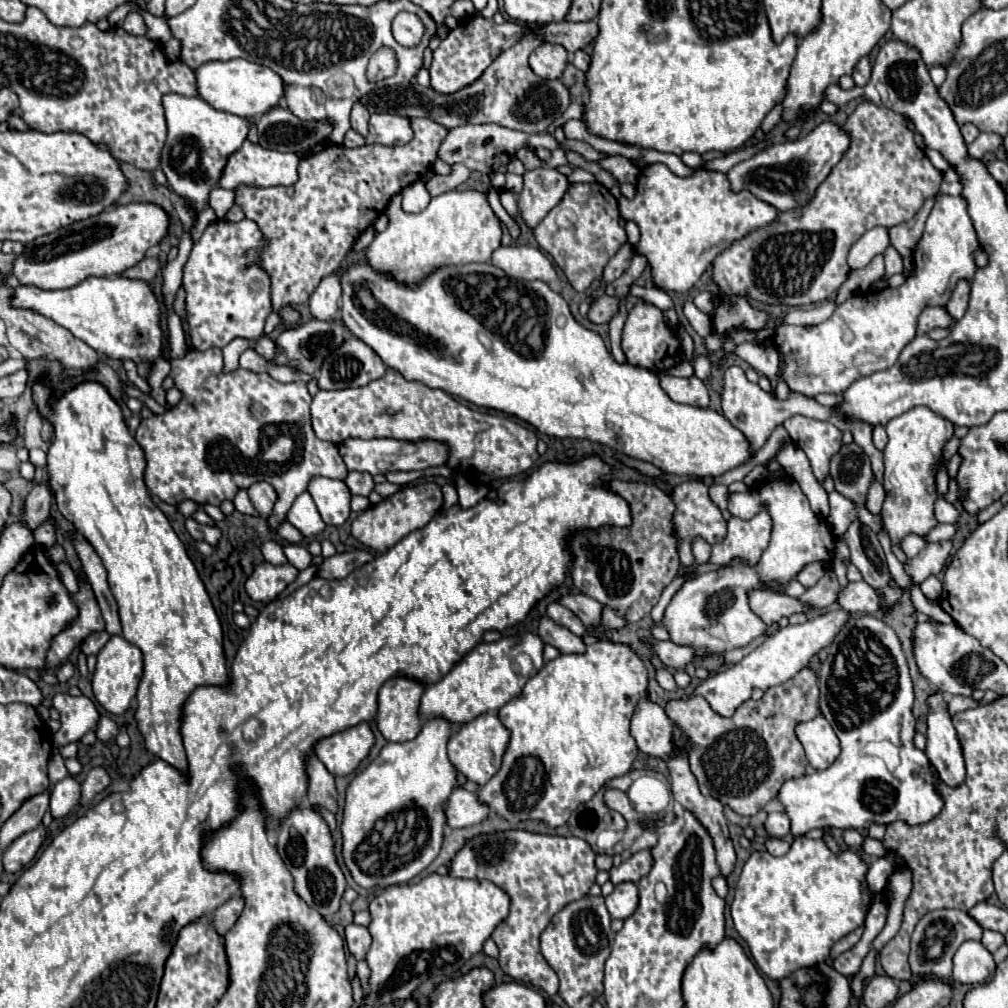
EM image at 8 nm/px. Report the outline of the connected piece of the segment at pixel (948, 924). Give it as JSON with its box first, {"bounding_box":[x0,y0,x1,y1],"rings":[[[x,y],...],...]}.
{"bounding_box":[910,910,982,980],"rings":[[[934,910],[926,914],[912,934],[912,946],[910,946],[910,970],[914,978],[920,976],[934,976],[940,980],[948,980],[952,974],[952,956],[958,950],[958,946],[966,940],[980,940],[982,928],[980,924],[970,918],[962,910]]]}

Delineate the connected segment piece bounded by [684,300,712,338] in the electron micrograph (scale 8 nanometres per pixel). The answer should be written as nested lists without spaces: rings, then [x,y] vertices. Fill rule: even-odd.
[[[688,300],[688,302],[684,304],[684,314],[686,314],[690,326],[692,326],[702,338],[706,338],[706,336],[712,332],[712,320],[710,320],[710,316],[704,314],[704,312],[700,312],[700,310],[694,306],[692,300]]]

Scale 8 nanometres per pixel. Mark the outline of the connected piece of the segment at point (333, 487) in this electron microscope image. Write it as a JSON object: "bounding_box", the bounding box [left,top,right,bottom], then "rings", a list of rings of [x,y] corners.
{"bounding_box":[308,478,350,526],"rings":[[[314,478],[308,486],[322,520],[330,526],[342,526],[350,516],[350,490],[342,480]]]}

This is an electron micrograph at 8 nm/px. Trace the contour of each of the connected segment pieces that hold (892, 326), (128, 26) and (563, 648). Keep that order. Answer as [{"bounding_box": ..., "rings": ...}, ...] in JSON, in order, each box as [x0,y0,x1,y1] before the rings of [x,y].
[{"bounding_box":[774,194,980,396],"rings":[[[938,194],[938,196],[936,196],[936,202],[934,202],[934,208],[932,208],[932,212],[930,212],[930,216],[928,216],[928,220],[926,220],[926,228],[924,228],[922,240],[918,242],[918,246],[916,246],[916,250],[914,250],[914,274],[910,274],[910,278],[906,278],[906,282],[904,282],[900,288],[886,288],[886,290],[880,290],[880,292],[858,294],[858,296],[846,300],[844,304],[840,304],[826,322],[822,322],[822,324],[818,324],[818,326],[814,326],[814,328],[810,328],[810,330],[806,330],[806,328],[802,328],[802,326],[780,326],[780,328],[776,328],[776,332],[774,332],[774,342],[776,342],[776,346],[778,346],[778,352],[786,356],[784,380],[788,382],[790,390],[802,392],[802,394],[808,394],[808,396],[816,396],[816,394],[822,394],[822,392],[834,392],[834,394],[838,394],[838,392],[844,392],[854,380],[864,378],[864,376],[870,376],[870,374],[874,374],[874,372],[878,372],[878,370],[890,368],[890,366],[898,360],[902,348],[914,340],[914,336],[916,336],[916,326],[918,326],[918,312],[922,312],[924,306],[946,306],[946,302],[948,302],[948,298],[950,298],[956,282],[962,280],[962,278],[964,278],[964,280],[972,280],[972,276],[974,276],[974,272],[976,272],[976,264],[974,264],[972,252],[974,252],[978,246],[980,246],[980,244],[978,244],[978,238],[976,238],[972,220],[970,220],[970,216],[968,216],[968,212],[966,212],[966,200],[964,200],[962,196]]]},{"bounding_box":[122,12,146,36],"rings":[[[130,12],[124,20],[124,26],[122,26],[128,34],[134,34],[134,36],[142,36],[146,34],[146,24],[142,20],[142,16],[138,12]]]},{"bounding_box":[538,618,586,654],"rings":[[[550,618],[540,620],[538,636],[542,636],[544,644],[558,648],[562,654],[582,654],[582,652],[586,652],[586,644],[584,644],[582,638],[578,638],[570,630],[554,624]]]}]

